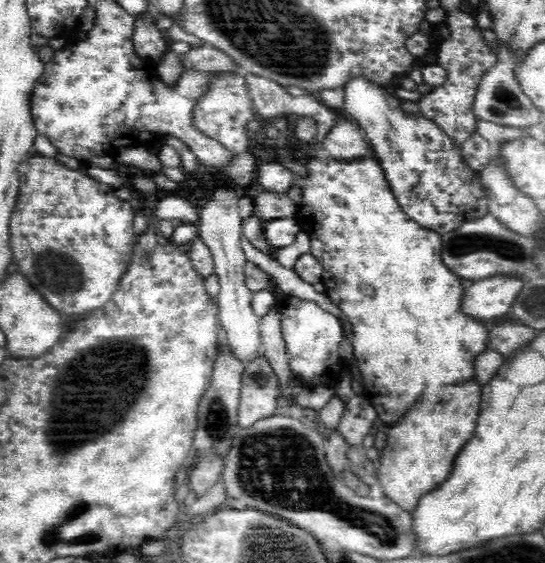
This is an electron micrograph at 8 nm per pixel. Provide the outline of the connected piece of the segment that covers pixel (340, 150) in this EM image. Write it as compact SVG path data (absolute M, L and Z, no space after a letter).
M339 118L338 122L331 128L320 141L320 149L333 158L362 158L365 153L371 154L368 143L365 141L363 130L351 121Z

